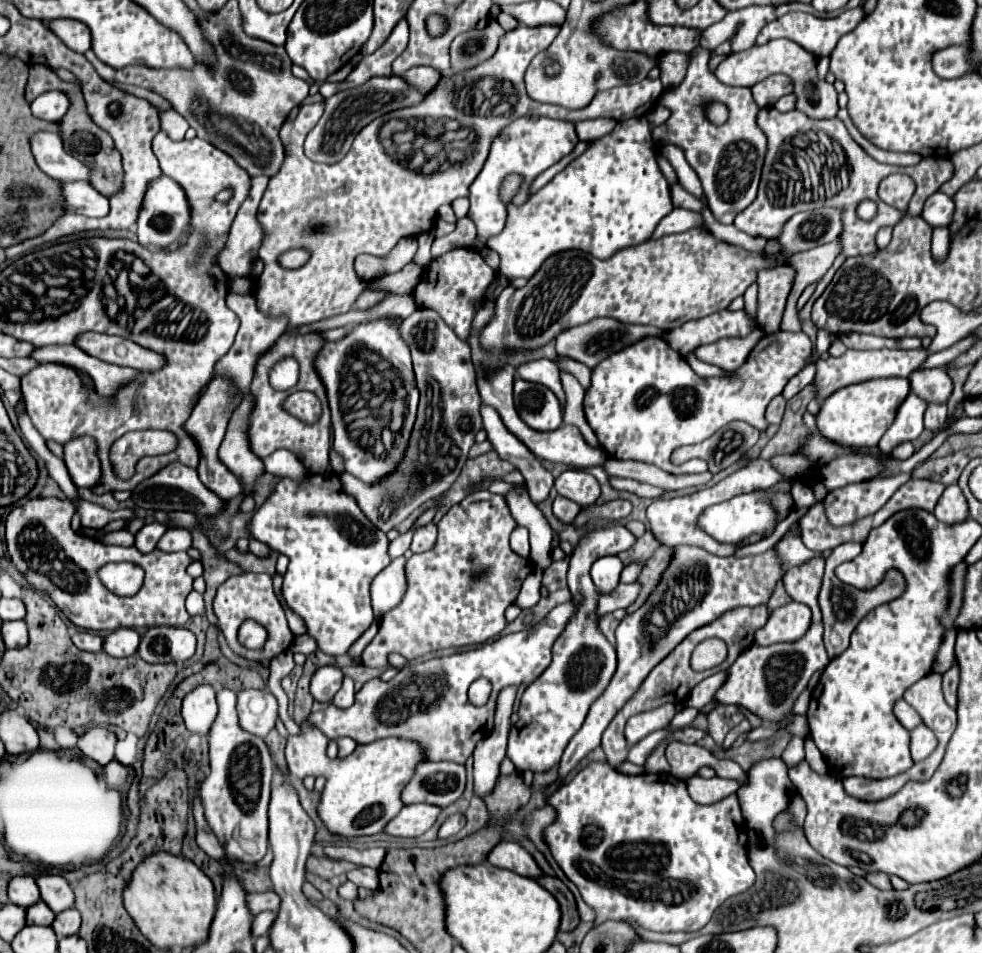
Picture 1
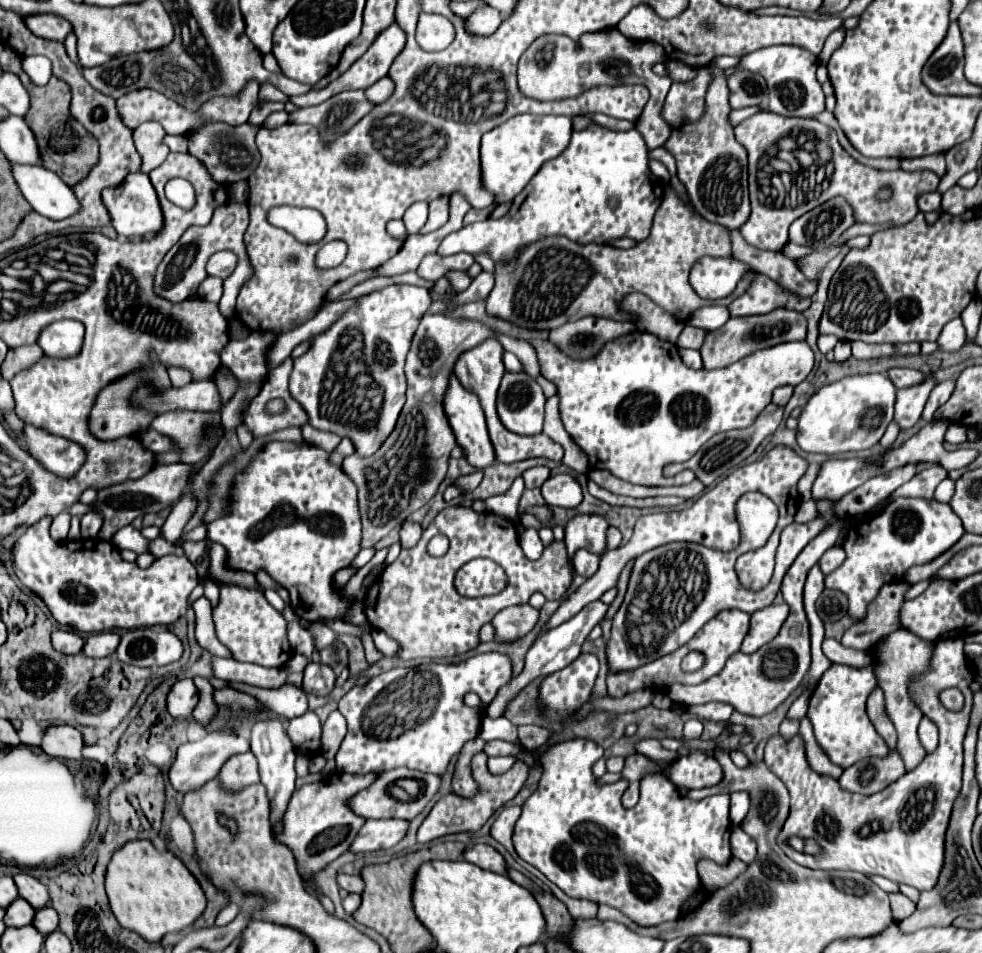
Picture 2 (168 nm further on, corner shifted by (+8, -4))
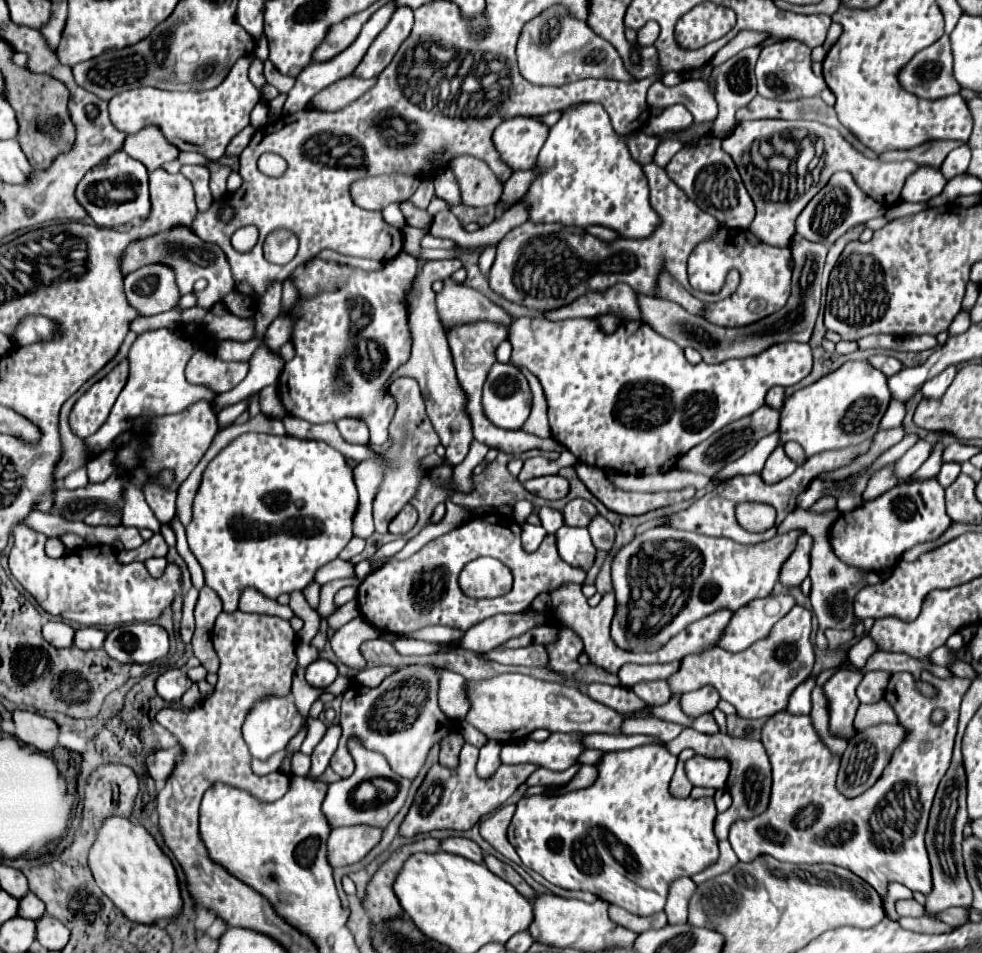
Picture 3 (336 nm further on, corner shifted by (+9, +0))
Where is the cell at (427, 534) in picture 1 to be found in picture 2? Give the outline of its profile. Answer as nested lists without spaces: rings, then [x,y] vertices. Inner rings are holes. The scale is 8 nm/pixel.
[[[404,522],[400,530],[400,546],[402,548],[414,548],[422,536],[422,526],[416,522]]]

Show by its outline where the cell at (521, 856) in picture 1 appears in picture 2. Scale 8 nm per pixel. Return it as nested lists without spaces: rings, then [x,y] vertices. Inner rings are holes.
[[[476,844],[476,846],[468,846],[464,852],[464,858],[472,864],[478,864],[484,870],[496,872],[496,874],[506,874],[508,866],[506,860],[502,858],[502,854],[498,850],[494,850],[492,846],[486,844]]]

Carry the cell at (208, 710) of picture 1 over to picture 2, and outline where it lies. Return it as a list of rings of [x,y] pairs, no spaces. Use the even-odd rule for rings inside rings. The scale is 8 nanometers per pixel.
[[[178,680],[168,694],[168,712],[176,720],[192,718],[192,712],[198,704],[198,688],[192,680]]]

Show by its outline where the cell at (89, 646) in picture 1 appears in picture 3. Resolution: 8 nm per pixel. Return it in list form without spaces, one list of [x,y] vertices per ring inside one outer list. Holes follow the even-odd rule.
[[[45,622],[43,624],[43,638],[57,646],[57,648],[67,648],[73,644],[73,636],[75,636],[75,630],[73,626],[65,624],[65,622]]]

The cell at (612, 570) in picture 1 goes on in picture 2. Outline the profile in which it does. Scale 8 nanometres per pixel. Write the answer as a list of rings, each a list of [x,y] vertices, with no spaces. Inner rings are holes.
[[[586,550],[578,552],[572,562],[574,562],[576,574],[586,576],[586,578],[592,578],[596,574],[598,566],[600,566],[600,558],[596,554],[592,554],[592,552],[586,552]]]

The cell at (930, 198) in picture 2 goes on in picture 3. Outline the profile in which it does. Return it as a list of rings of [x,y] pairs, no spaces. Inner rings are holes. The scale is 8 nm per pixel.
[[[919,166],[913,172],[901,190],[899,202],[929,202],[933,196],[939,196],[947,178],[941,174],[939,168],[933,166]]]

